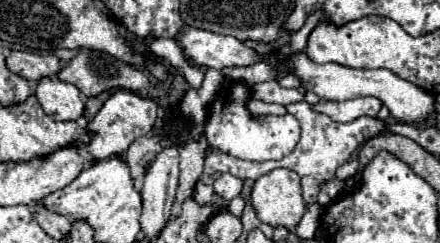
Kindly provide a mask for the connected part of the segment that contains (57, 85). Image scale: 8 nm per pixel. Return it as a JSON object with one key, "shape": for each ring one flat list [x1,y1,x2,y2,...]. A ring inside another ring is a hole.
{"shape":[[43,78,37,82,35,96,45,110,45,114,53,120,77,120,85,112,85,102,81,92,59,78]]}

